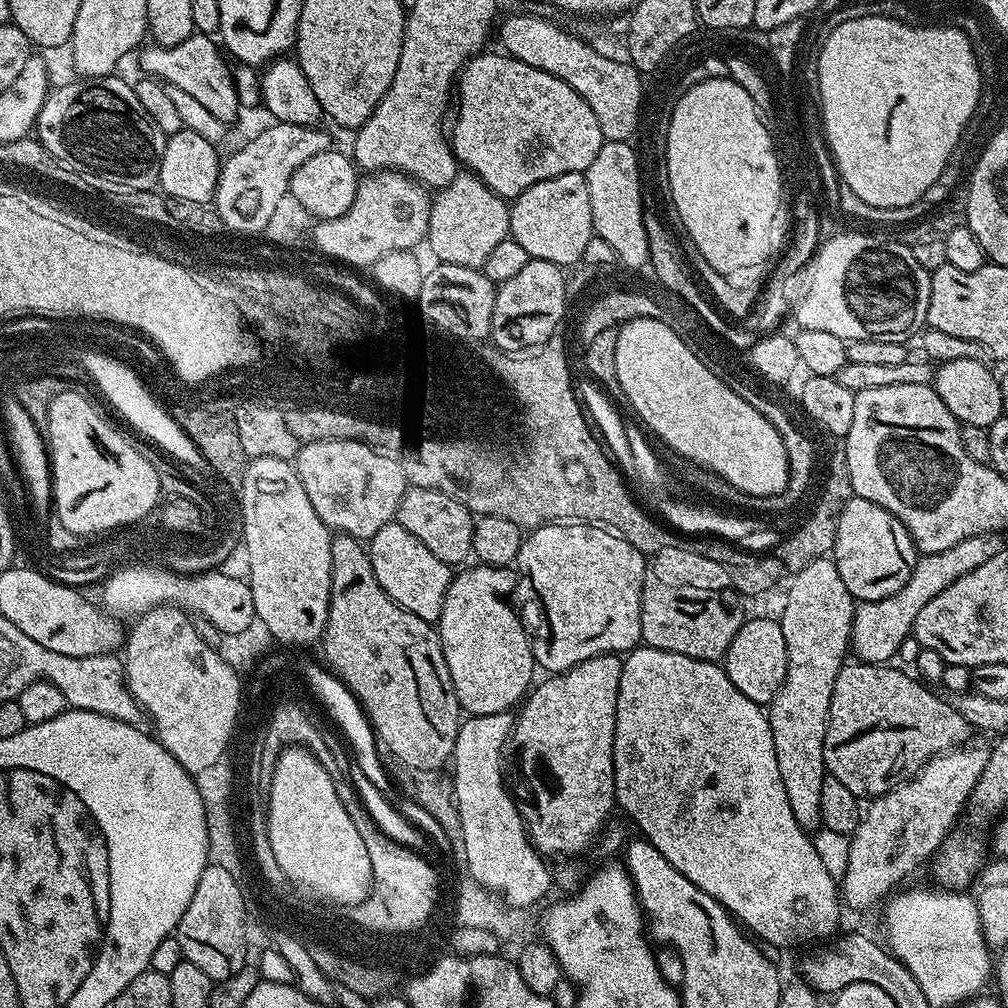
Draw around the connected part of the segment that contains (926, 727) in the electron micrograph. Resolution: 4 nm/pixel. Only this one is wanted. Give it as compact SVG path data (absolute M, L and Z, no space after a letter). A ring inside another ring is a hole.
M848 662L841 668L838 678L834 678L824 739L824 767L827 775L838 778L857 798L884 796L892 788L917 776L932 757L960 747L974 732L966 718L962 718L943 695L935 696L927 683L892 667Z

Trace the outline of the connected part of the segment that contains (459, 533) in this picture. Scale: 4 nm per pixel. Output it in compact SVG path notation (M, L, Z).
M409 487L398 506L394 520L410 530L410 534L414 534L414 538L418 538L422 546L427 546L434 555L442 558L442 562L450 566L463 565L463 560L472 556L476 525L473 512L442 490Z

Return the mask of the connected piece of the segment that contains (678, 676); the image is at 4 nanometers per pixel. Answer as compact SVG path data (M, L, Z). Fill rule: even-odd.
M637 646L623 657L624 669L622 682L618 686L618 710L614 726L614 782L616 783L616 802L619 811L624 811L640 827L639 835L649 840L678 870L686 874L698 890L706 890L753 937L759 938L765 945L773 944L776 948L800 948L824 942L833 935L832 931L840 924L842 896L838 891L838 880L828 873L818 849L812 845L809 833L794 818L790 802L786 798L786 786L782 786L782 774L778 771L778 754L774 754L774 734L770 730L768 713L759 704L755 704L725 674L719 663L698 658L686 658L686 654L674 654L647 646Z

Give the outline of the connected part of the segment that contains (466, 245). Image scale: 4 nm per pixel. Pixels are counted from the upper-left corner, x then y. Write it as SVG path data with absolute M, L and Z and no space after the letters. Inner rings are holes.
M458 174L450 186L435 193L432 201L432 213L430 214L430 226L426 237L427 247L432 247L432 252L437 256L439 263L444 266L455 266L457 268L483 269L486 257L490 250L498 246L498 242L509 239L508 213L509 205L505 197L493 192L474 174Z

